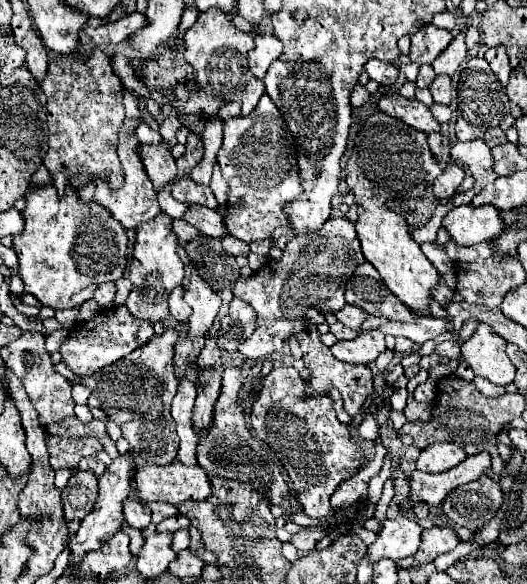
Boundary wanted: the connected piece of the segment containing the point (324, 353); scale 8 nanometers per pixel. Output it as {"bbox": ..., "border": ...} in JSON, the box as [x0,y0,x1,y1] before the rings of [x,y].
{"bbox":[297,325,373,415],"border":[[[315,325],[305,327],[305,331],[301,331],[297,335],[297,341],[299,341],[301,349],[303,349],[303,361],[311,369],[311,377],[307,379],[309,381],[307,393],[313,395],[313,391],[329,391],[331,387],[337,387],[337,389],[341,389],[341,395],[343,395],[343,409],[349,415],[357,415],[363,401],[373,391],[373,373],[371,373],[371,369],[361,367],[361,365],[347,365],[347,363],[341,363],[341,361],[333,359],[329,347],[325,347],[321,343],[321,333],[317,331]]]}

